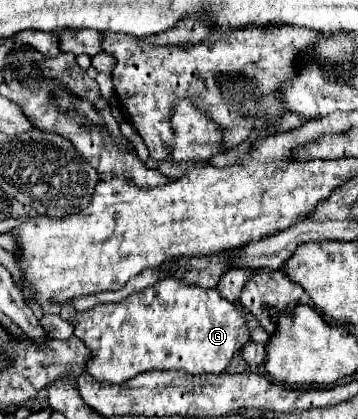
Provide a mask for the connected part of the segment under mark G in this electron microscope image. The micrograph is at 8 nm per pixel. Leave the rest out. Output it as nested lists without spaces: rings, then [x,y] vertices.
[[[164,278],[164,280],[160,280],[160,282],[156,282],[156,284],[148,286],[148,288],[144,288],[142,292],[130,294],[130,296],[128,296],[126,300],[122,300],[122,302],[116,302],[116,304],[98,304],[98,306],[94,306],[92,310],[78,312],[76,322],[74,322],[74,318],[72,318],[70,324],[74,326],[74,336],[78,336],[78,338],[86,344],[86,348],[92,352],[92,360],[88,362],[90,374],[92,374],[96,380],[100,380],[100,382],[106,380],[106,382],[114,382],[114,384],[124,382],[124,380],[130,380],[132,376],[142,374],[142,372],[148,372],[148,370],[184,370],[186,374],[208,374],[208,372],[210,372],[210,374],[222,374],[222,372],[226,370],[226,366],[230,364],[232,356],[240,350],[240,344],[250,338],[250,332],[248,332],[248,328],[246,328],[246,324],[244,324],[244,318],[242,318],[242,314],[234,308],[232,302],[224,300],[214,288],[212,288],[212,290],[204,290],[204,288],[198,288],[198,286],[188,286],[188,284],[184,284],[184,282],[180,282],[180,280],[174,280],[174,278]]]

